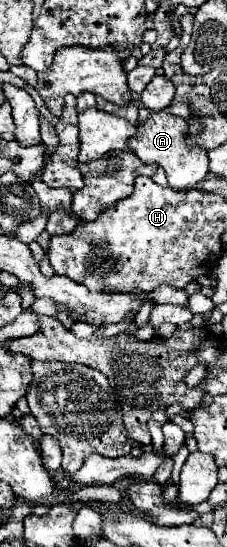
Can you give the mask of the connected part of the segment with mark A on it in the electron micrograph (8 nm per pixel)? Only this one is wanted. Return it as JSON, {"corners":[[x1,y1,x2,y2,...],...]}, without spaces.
{"corners":[[152,112,150,118,144,122,144,126,138,126,136,138,132,138,130,150,142,160,142,162,156,162,166,170,168,186,174,190,192,190,198,188,200,182,208,178,208,156,206,150,200,146,188,146,188,122,184,118,172,116,168,112]]}

